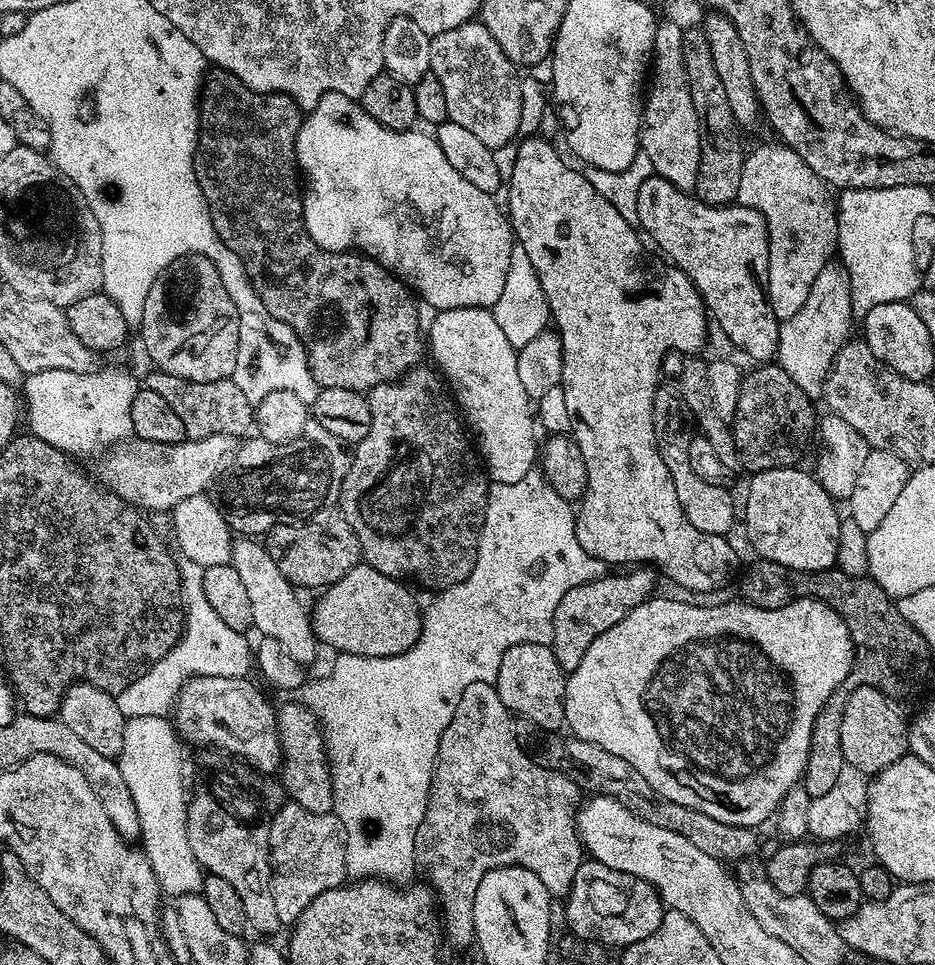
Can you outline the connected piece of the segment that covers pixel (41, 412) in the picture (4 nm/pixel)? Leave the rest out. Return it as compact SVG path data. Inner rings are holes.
M42 370L29 372L23 379L22 398L26 403L27 431L31 435L42 438L42 442L50 442L50 446L81 458L80 456L92 456L95 452L103 453L105 450L127 441L133 435L130 406L134 406L138 380L135 380L130 373L103 372L103 370L95 372Z

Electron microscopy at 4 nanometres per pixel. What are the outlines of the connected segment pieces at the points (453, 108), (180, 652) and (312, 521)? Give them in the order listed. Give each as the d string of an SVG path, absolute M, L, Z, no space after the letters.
M479 22L446 30L431 39L430 68L438 82L442 82L448 119L473 132L490 149L501 150L508 143L511 145L517 139L524 117L517 65L508 60L490 30Z
M181 559L180 566L180 602L184 610L184 630L180 640L161 660L154 662L142 678L130 682L126 690L115 693L118 710L126 718L154 718L168 716L175 709L176 700L184 683L196 676L210 678L247 677L254 668L254 652L248 648L248 636L238 630L230 630L222 618L210 607L206 590L202 590L202 578L205 568L193 560Z
M332 514L308 518L303 522L275 524L266 533L266 547L270 558L274 558L278 570L282 570L284 577L297 589L328 588L361 563L360 543L350 522L346 522L343 514L328 515Z

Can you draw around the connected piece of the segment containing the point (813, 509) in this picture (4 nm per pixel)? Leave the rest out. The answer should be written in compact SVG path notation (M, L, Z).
M800 466L762 470L751 477L748 497L742 500L742 524L752 543L755 555L790 570L816 572L835 569L838 558L841 513L836 513L837 501L824 489L811 471L803 472Z

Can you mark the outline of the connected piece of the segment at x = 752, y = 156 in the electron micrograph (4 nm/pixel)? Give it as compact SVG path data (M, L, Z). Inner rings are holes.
M760 144L745 155L736 200L758 210L768 227L770 258L766 287L770 306L781 322L802 310L814 278L837 255L837 201L831 194L829 185L785 144Z

